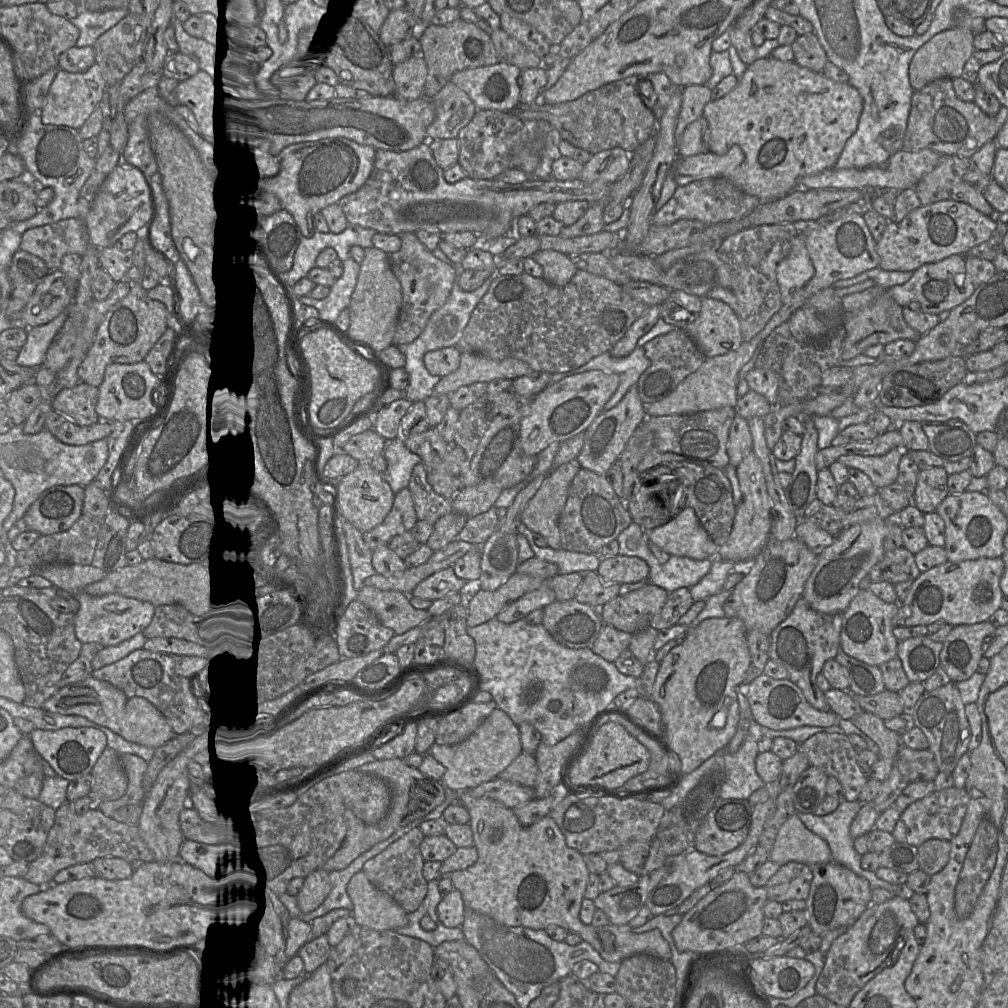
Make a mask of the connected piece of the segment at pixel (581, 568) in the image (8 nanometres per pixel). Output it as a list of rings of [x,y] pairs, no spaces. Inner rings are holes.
[[[529,542],[534,555],[544,561],[555,564],[559,574],[578,572],[582,575],[589,571],[597,571],[601,557],[597,554],[573,552],[564,549],[539,547],[535,542]]]

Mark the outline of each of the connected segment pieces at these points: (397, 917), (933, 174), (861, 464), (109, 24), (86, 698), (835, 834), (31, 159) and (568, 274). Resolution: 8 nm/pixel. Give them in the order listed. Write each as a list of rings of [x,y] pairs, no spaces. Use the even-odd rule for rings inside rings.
[[[361,870],[348,882],[357,925],[376,931],[396,930],[408,924],[408,913],[387,893],[375,887]]]
[[[942,155],[936,167],[924,175],[915,186],[915,191],[922,205],[929,205],[941,200],[955,200],[964,202],[986,216],[994,211],[984,198],[983,192],[975,189],[963,180],[963,175],[970,168],[969,158],[957,155]]]
[[[893,448],[881,456],[843,455],[837,461],[848,468],[856,468],[871,479],[877,489],[895,483],[903,448]]]
[[[126,8],[98,12],[80,9],[79,14],[70,20],[80,32],[76,46],[93,46],[103,33],[115,26],[126,14]]]
[[[92,676],[60,688],[48,698],[42,708],[62,715],[79,715],[111,729],[129,742],[158,748],[176,734],[164,715],[147,699],[128,697],[124,692],[106,681]]]
[[[840,801],[838,808],[827,815],[818,816],[813,813],[796,812],[795,815],[814,834],[825,840],[831,850],[833,861],[849,868],[857,875],[864,877],[874,888],[884,888],[894,896],[894,884],[877,877],[875,872],[861,866],[861,855],[855,850],[854,839],[850,834],[850,826],[861,809],[860,801]]]
[[[32,113],[26,127],[16,133],[16,143],[11,151],[24,162],[27,175],[38,185],[54,189],[53,200],[37,213],[26,220],[12,222],[10,228],[19,234],[42,225],[55,223],[67,218],[78,218],[78,197],[80,190],[92,173],[96,160],[84,149],[79,129],[63,125],[44,124],[40,113]]]
[[[540,249],[532,258],[542,266],[542,278],[554,285],[565,285],[578,271],[569,255],[556,250]]]

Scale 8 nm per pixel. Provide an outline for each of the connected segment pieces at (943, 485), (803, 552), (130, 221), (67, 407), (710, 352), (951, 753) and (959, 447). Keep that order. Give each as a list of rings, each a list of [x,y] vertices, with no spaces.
[[[933,467],[919,472],[912,503],[923,513],[936,511],[949,495],[948,473],[944,467]]]
[[[796,537],[785,541],[769,541],[753,559],[753,566],[725,601],[726,617],[742,620],[746,637],[747,631],[753,629],[770,635],[803,597],[805,584],[817,564],[818,557]]]
[[[122,160],[102,183],[86,217],[89,241],[98,249],[114,246],[128,232],[142,233],[149,227],[152,216],[154,200],[146,177],[140,169]]]
[[[80,382],[72,388],[62,388],[52,401],[52,409],[66,416],[80,426],[99,422],[96,413],[99,390],[97,387]]]
[[[702,297],[698,317],[685,329],[706,357],[726,354],[744,342],[737,314],[725,302]]]
[[[954,682],[933,690],[925,691],[910,712],[915,726],[927,738],[928,749],[933,753],[939,771],[952,773],[961,757],[968,753],[971,737],[969,722],[965,714],[965,704]]]
[[[951,419],[920,423],[933,454],[949,462],[972,457],[978,442],[976,434],[963,421]]]

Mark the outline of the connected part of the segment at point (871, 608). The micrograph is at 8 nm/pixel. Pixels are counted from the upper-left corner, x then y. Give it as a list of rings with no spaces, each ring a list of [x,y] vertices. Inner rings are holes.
[[[860,590],[842,613],[840,648],[866,664],[880,666],[897,657],[899,640],[893,635],[893,618],[899,610],[899,603],[886,603],[870,590]]]

